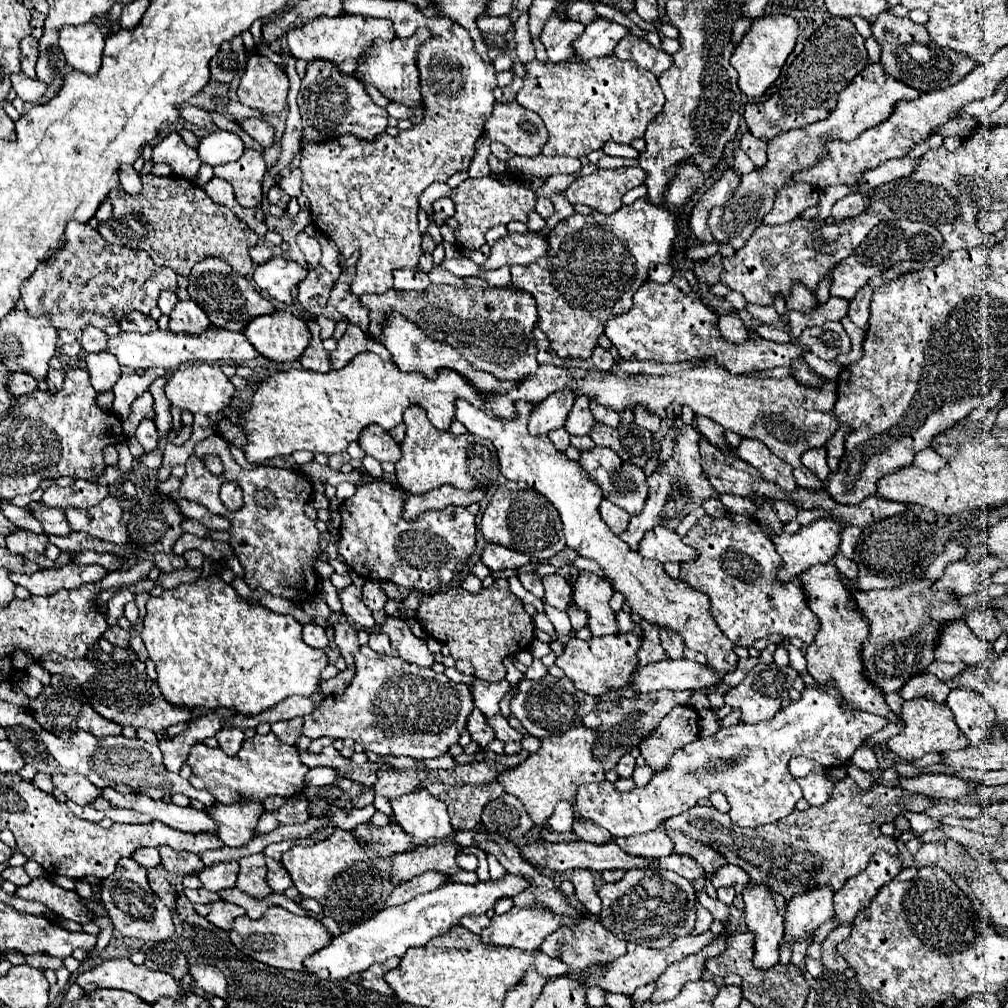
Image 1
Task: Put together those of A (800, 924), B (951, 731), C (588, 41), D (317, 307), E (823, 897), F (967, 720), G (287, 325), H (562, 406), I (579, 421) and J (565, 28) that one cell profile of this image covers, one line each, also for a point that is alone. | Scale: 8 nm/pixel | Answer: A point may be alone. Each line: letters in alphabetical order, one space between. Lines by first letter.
A E
B
C
D
F
G
H
I
J

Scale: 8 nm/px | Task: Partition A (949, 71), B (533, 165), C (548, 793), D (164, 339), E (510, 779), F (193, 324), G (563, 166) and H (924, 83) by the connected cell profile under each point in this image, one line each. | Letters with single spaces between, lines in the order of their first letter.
A H
B G
C E
D
F

